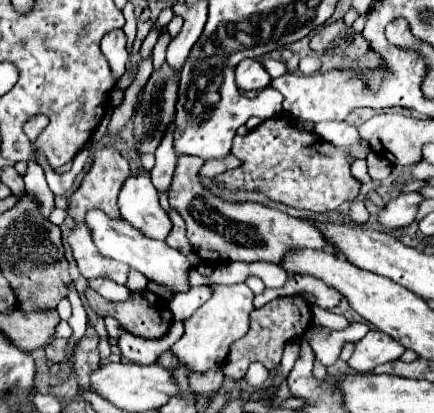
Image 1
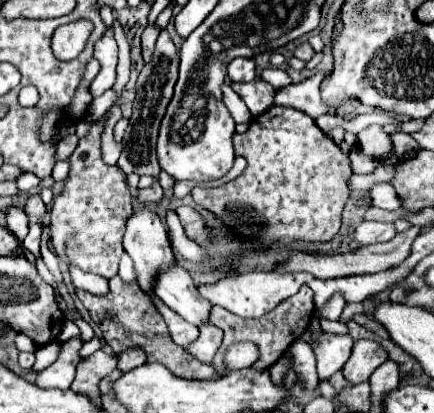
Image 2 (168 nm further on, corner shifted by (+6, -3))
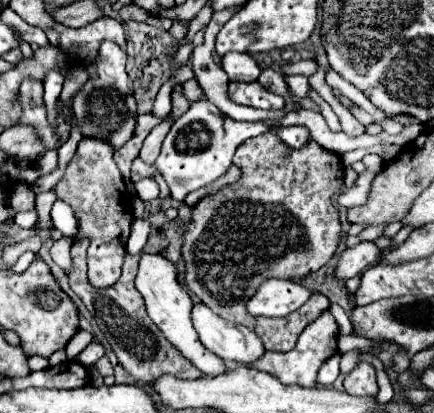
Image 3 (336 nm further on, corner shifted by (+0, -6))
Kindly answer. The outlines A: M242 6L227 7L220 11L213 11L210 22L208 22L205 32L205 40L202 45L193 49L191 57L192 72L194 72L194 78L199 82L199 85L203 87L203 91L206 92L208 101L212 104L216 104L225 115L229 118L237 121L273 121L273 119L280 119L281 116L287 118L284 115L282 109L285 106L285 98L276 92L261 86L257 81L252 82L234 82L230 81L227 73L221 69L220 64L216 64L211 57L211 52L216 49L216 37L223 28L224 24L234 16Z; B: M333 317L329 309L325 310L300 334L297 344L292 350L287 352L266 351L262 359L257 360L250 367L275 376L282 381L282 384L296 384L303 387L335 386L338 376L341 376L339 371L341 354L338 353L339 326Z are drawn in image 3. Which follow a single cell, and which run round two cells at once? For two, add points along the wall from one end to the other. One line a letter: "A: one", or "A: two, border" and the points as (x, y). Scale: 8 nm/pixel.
A: two, border (230, 81), (227, 84), (226, 93), (237, 104), (265, 110), (281, 111)
B: two, border (337, 353), (333, 354), (318, 368), (315, 379), (316, 384)

